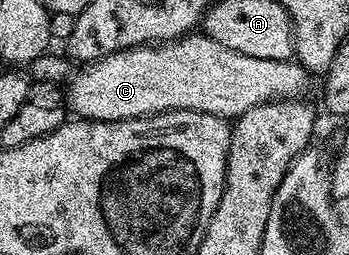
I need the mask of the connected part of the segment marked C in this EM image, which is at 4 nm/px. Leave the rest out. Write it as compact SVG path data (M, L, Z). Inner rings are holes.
M193 32L184 38L179 38L171 42L161 45L150 44L148 46L134 46L132 50L120 50L114 54L106 54L91 62L82 65L69 78L67 82L67 106L70 111L73 110L78 119L88 120L90 122L118 122L124 118L144 118L150 114L164 114L167 110L194 110L195 112L207 112L211 116L219 116L226 120L235 120L243 112L247 112L247 108L255 108L264 102L275 102L278 100L297 100L309 90L309 81L311 75L308 70L301 67L300 62L290 60L288 62L280 62L279 60L259 60L259 56L243 56L243 52L231 52L231 48L223 48L223 44L219 44L215 40L208 38L203 32Z

